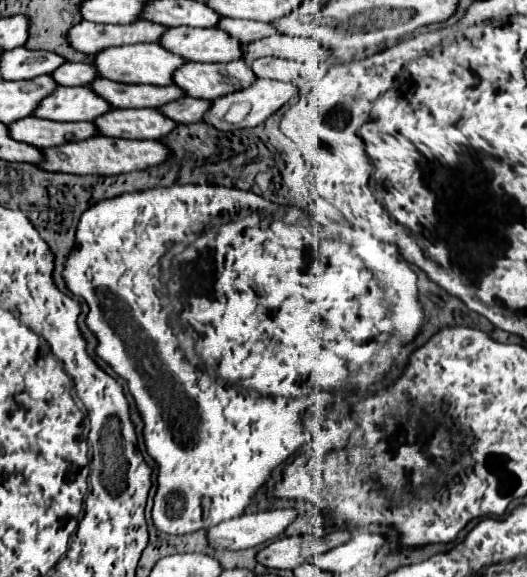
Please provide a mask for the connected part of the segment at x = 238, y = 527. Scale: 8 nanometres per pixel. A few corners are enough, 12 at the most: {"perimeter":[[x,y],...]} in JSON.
{"perimeter":[[302,512],[242,514],[208,528],[214,548],[244,550],[278,538]]}

